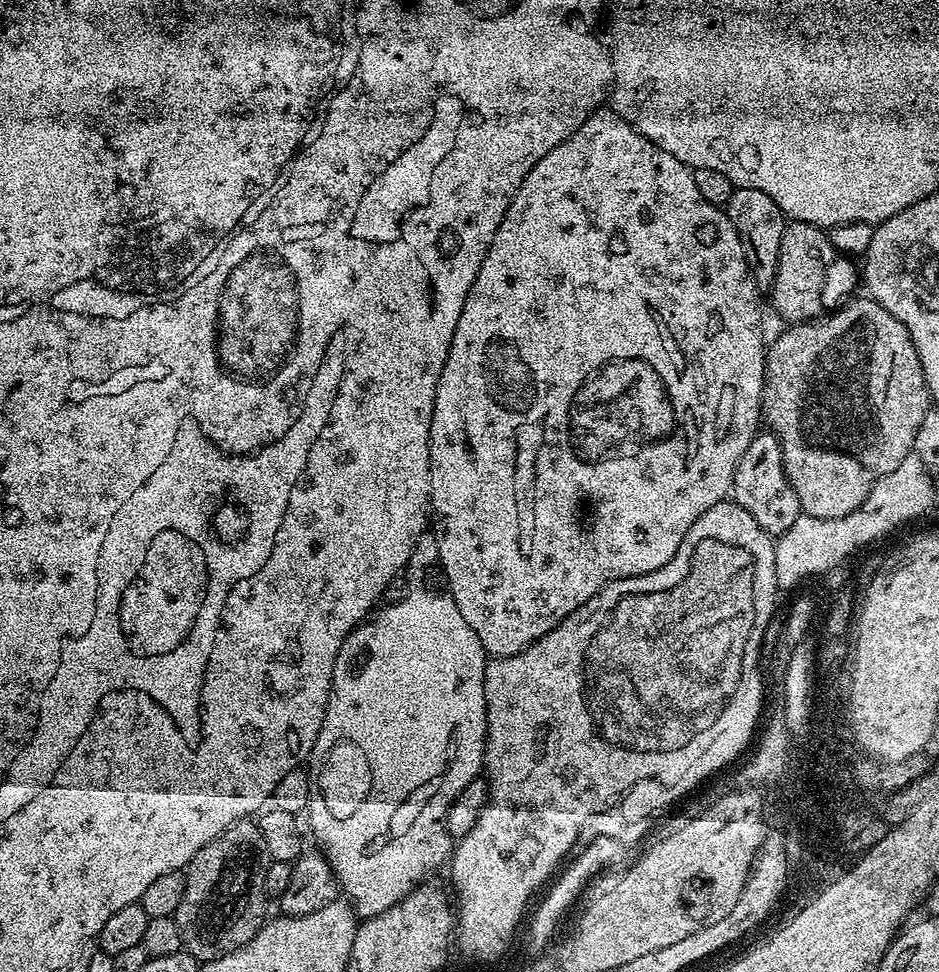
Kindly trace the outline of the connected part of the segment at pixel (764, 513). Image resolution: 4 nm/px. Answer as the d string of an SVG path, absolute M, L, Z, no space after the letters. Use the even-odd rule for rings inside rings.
M757 431L750 446L746 446L746 452L742 454L734 470L730 496L738 506L742 506L742 510L753 515L758 526L762 526L762 530L766 530L773 538L778 538L786 530L790 530L790 526L794 526L796 519L802 515L798 494L794 494L786 478L782 450L775 432Z

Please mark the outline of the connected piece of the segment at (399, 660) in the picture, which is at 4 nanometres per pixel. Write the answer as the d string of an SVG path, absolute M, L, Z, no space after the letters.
M419 586L418 589L412 592L412 595L408 596L408 599L404 601L403 604L396 604L392 606L391 604L385 603L383 607L380 608L382 614L376 620L376 623L370 635L367 637L368 640L368 661L360 668L360 673L357 676L351 676L348 671L351 670L352 656L348 653L348 650L341 650L336 659L336 669L332 671L332 693L328 699L327 706L324 707L324 721L322 722L322 730L318 730L318 738L316 739L316 744L312 748L312 755L310 757L310 763L307 765L306 771L308 774L308 781L310 782L310 798L308 799L308 807L306 809L306 824L312 827L312 836L317 840L318 843L324 844L322 846L322 851L324 857L328 860L328 864L334 870L336 875L336 880L340 884L341 893L346 897L347 903L351 904L356 910L357 917L367 918L370 916L377 916L382 914L382 910L390 910L390 906L394 906L402 898L409 896L415 888L420 887L425 880L429 879L440 867L447 865L449 863L452 849L454 847L454 839L451 833L448 832L444 823L448 816L448 811L452 807L453 802L458 798L460 794L472 782L476 780L477 777L485 771L484 767L484 747L488 741L488 703L486 702L486 690L484 689L484 675L486 674L486 666L489 662L489 657L486 655L482 642L480 641L480 636L474 634L474 630L470 630L470 622L466 622L466 618L462 618L462 610L458 610L458 606L453 602L451 595L447 591L441 590L441 592L435 592L432 588L426 588L426 586Z

